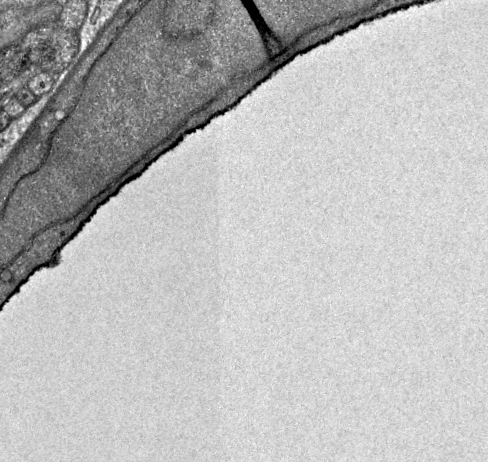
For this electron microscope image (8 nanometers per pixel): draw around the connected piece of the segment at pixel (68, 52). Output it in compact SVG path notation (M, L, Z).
M58 21L48 22L28 31L19 44L32 65L56 75L78 51L78 32L62 27Z

